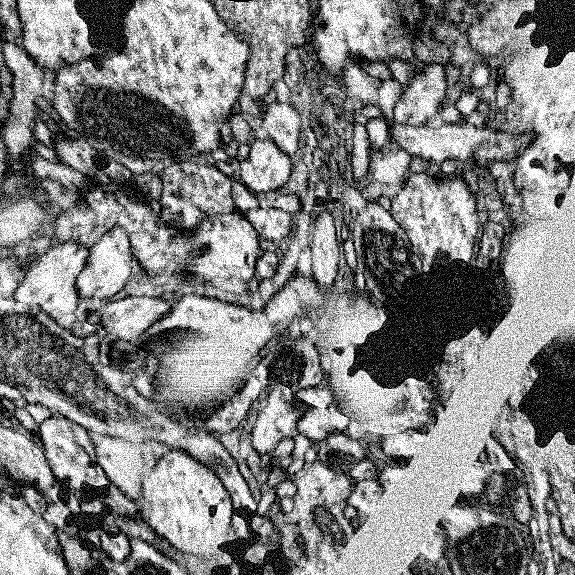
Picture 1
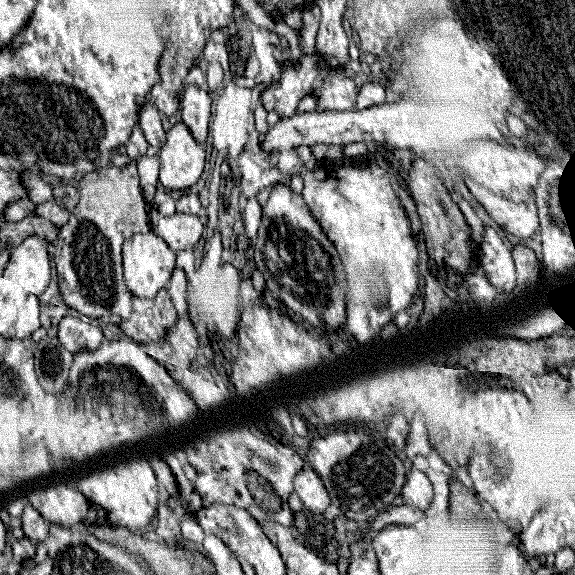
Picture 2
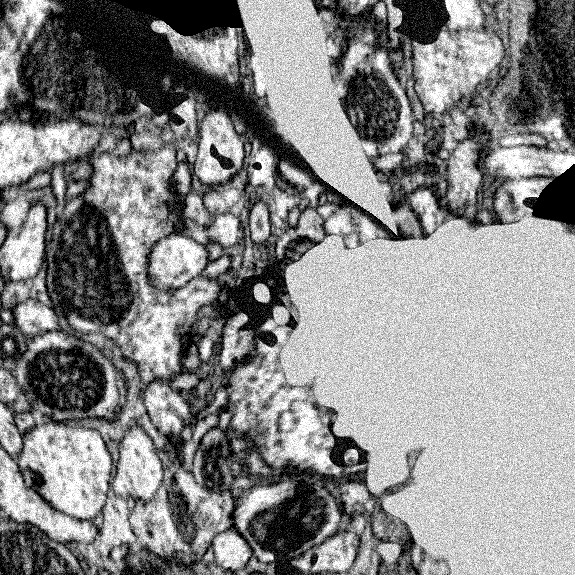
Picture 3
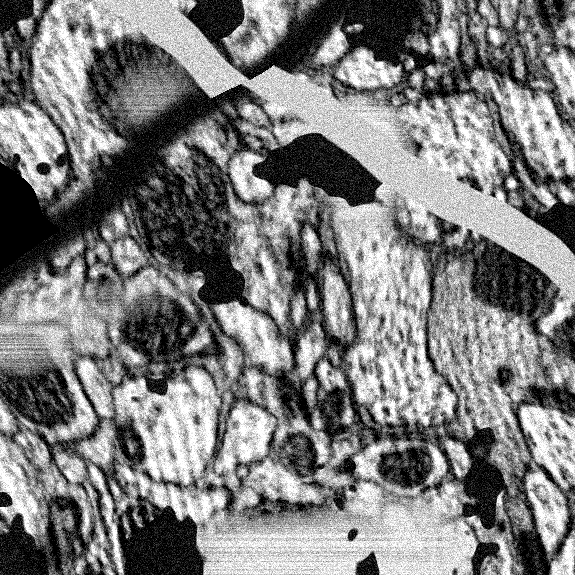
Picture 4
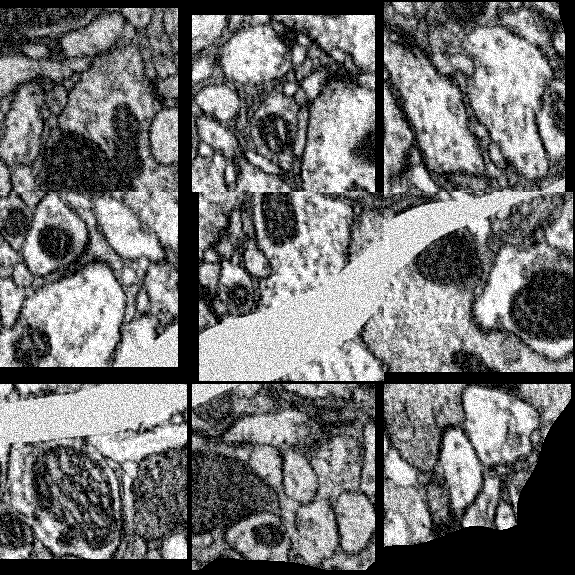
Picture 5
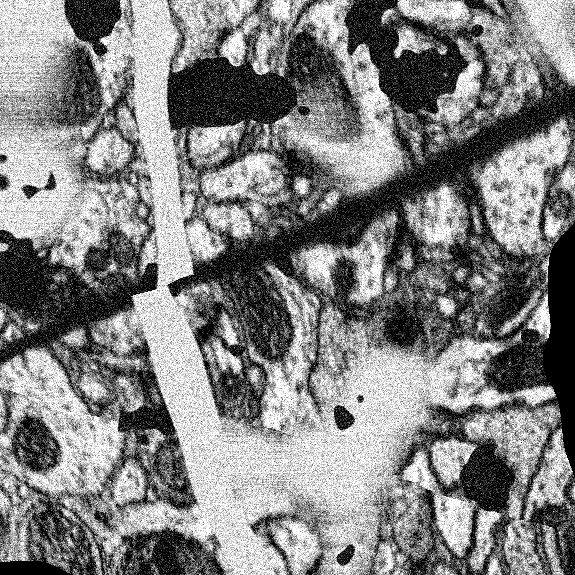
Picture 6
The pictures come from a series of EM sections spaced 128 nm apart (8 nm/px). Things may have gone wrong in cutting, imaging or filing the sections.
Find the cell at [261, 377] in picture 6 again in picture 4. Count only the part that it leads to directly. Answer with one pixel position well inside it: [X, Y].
[339, 310]

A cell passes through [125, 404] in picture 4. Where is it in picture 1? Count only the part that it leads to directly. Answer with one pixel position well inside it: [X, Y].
[194, 512]

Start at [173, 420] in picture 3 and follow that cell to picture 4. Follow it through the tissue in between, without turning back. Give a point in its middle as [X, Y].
[257, 335]

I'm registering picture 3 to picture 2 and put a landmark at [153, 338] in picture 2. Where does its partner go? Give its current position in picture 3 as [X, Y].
[156, 333]

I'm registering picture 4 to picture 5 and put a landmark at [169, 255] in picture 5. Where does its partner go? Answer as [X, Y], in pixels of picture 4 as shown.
[277, 347]

